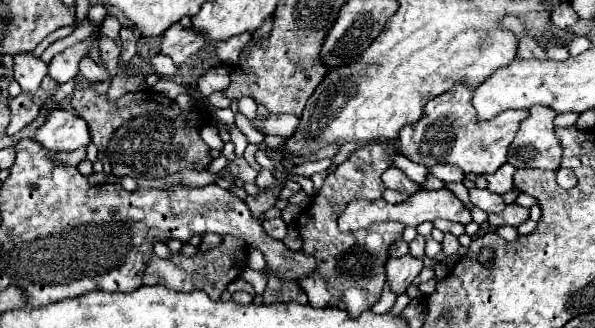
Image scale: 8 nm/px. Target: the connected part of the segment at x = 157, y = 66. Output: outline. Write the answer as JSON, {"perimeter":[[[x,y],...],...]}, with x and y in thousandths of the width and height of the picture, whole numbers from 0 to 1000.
{"perimeter":[[[259,168],[252,198],[255,198],[255,216],[269,235],[289,235],[299,216],[299,204],[292,198],[292,186],[282,168]]]}

